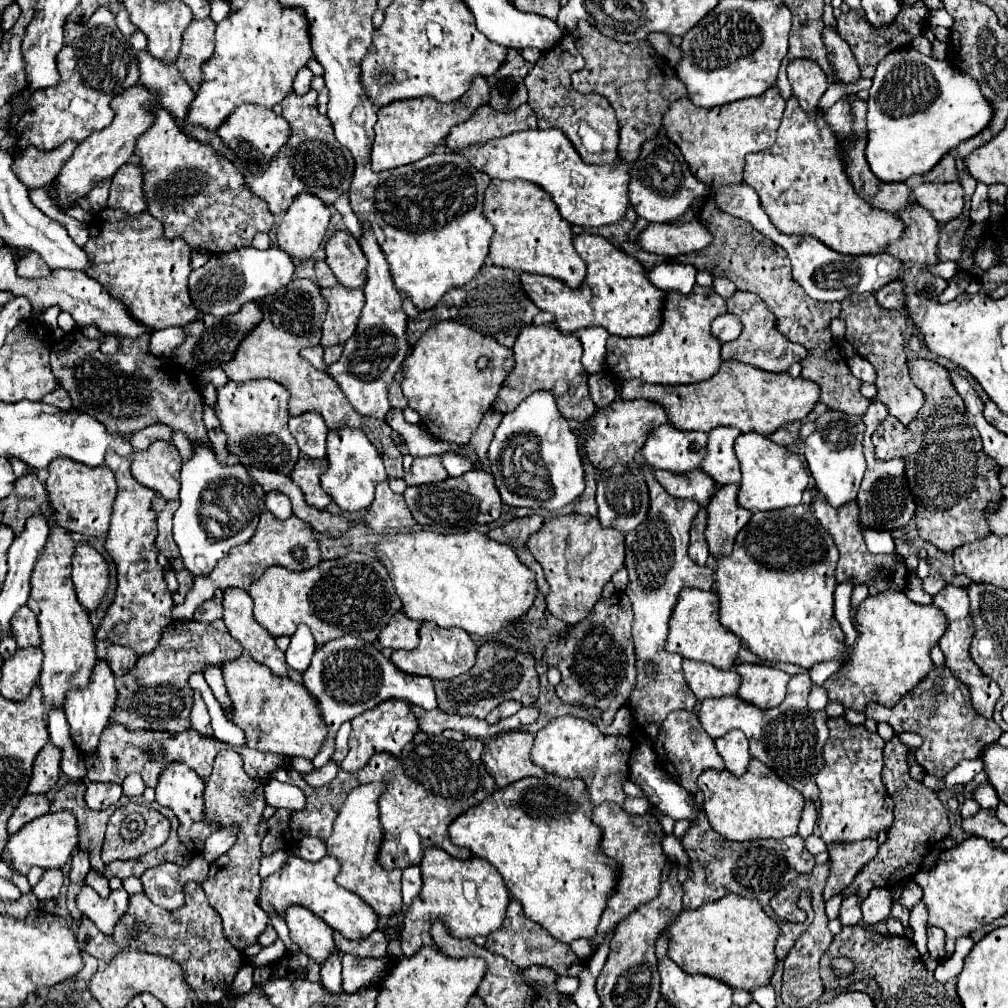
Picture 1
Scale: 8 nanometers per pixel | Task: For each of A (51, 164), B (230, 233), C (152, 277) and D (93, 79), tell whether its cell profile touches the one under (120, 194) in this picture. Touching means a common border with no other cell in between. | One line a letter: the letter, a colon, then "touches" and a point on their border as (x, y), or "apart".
A: apart
B: touches (142, 184)
C: touches (126, 211)
D: apart

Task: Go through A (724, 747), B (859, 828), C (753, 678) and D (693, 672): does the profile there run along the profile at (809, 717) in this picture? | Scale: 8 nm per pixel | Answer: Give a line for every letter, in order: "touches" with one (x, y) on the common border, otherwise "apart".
A: touches (744, 735)
B: touches (822, 759)
C: touches (768, 708)
D: touches (719, 697)

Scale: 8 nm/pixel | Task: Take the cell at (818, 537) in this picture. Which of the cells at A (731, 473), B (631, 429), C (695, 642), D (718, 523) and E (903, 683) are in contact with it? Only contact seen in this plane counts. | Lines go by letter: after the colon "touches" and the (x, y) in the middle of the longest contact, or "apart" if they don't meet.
A: apart
B: apart
C: touches (722, 623)
D: touches (735, 538)
E: touches (849, 657)

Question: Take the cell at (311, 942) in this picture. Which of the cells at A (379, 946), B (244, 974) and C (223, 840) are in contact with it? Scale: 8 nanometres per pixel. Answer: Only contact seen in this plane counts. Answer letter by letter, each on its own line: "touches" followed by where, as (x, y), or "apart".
A: touches (333, 940)
B: apart
C: apart

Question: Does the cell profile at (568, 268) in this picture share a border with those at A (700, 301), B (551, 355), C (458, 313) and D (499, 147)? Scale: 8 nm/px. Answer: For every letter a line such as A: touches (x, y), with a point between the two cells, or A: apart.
A: apart
B: apart
C: touches (504, 267)
D: touches (542, 189)

